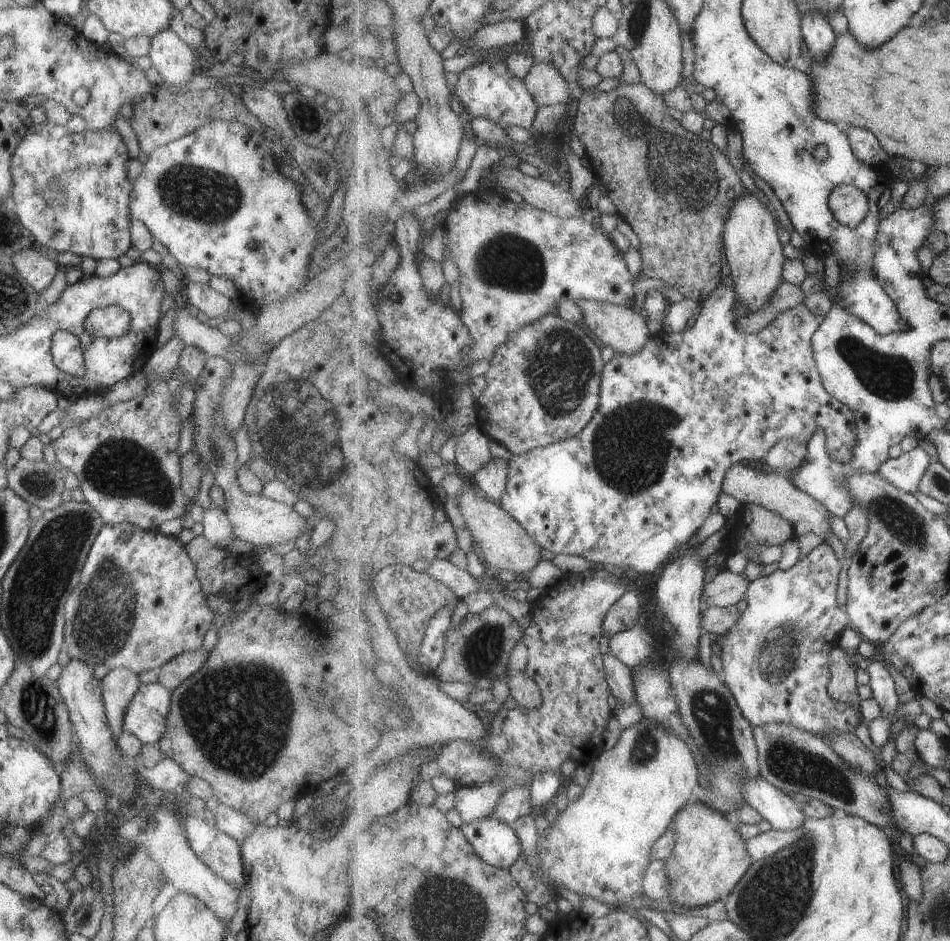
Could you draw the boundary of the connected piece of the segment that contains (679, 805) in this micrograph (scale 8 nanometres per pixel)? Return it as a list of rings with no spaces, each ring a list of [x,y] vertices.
[[[642,718],[639,723],[627,728],[622,734],[622,740],[616,748],[606,750],[599,760],[595,763],[595,770],[591,776],[590,784],[585,788],[584,794],[578,800],[571,800],[564,812],[560,813],[558,820],[550,825],[548,832],[540,832],[540,852],[542,852],[542,864],[548,870],[548,874],[552,876],[554,884],[558,886],[566,886],[570,890],[579,893],[582,896],[592,896],[600,902],[606,903],[610,907],[627,907],[631,908],[638,903],[641,895],[645,893],[644,876],[648,865],[654,862],[652,852],[654,852],[654,844],[658,842],[668,832],[668,828],[672,826],[679,812],[686,808],[692,798],[698,795],[700,791],[702,778],[702,766],[696,760],[696,754],[692,750],[692,746],[682,740],[680,736],[672,734],[666,726],[662,726],[658,720],[650,720],[650,718]]]

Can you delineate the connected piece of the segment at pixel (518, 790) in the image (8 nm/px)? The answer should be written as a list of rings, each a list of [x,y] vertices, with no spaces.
[[[528,784],[528,786],[516,786],[508,790],[500,798],[491,818],[513,825],[522,816],[532,815],[532,798],[534,798],[532,787],[531,784]]]

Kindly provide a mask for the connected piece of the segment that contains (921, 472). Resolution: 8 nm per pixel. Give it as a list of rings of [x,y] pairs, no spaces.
[[[918,446],[885,462],[880,473],[893,482],[894,486],[914,493],[921,490],[920,482],[932,463],[932,454],[924,446]]]

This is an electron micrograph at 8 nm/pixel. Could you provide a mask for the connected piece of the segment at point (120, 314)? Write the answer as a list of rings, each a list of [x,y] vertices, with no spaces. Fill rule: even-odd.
[[[120,305],[97,308],[88,314],[88,318],[84,320],[84,326],[94,336],[106,338],[122,336],[128,332],[130,314]]]

